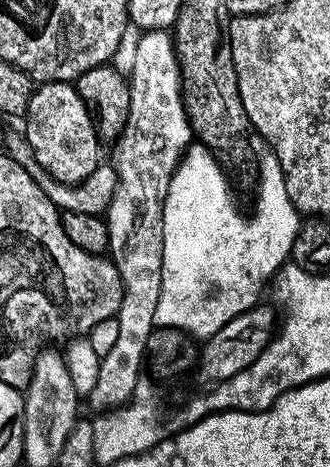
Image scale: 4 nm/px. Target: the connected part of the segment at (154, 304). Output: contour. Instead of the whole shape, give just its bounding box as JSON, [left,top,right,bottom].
[87,30,195,412]

